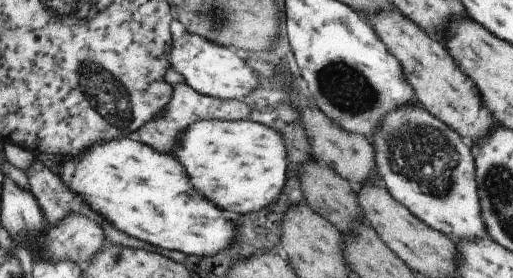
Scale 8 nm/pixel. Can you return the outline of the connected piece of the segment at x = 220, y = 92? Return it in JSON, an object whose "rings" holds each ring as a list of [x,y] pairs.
{"rings":[[[183,32],[179,37],[174,38],[172,35],[171,49],[169,49],[169,65],[174,71],[183,77],[184,83],[200,95],[215,97],[215,99],[241,100],[247,95],[253,94],[257,88],[258,75],[249,66],[245,65],[245,60],[237,57],[236,53],[229,51],[225,46],[215,45],[199,35]]]}

